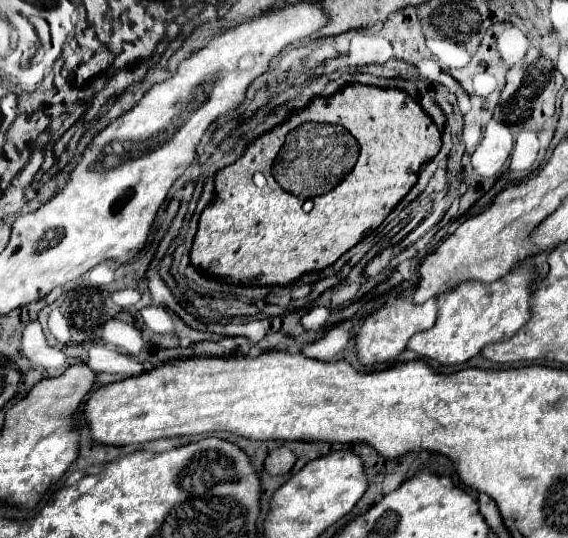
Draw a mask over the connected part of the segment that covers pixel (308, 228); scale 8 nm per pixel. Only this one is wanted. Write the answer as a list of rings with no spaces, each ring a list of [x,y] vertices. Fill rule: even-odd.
[[[348,84],[330,98],[314,98],[312,104],[306,110],[294,112],[286,122],[278,124],[270,132],[262,134],[256,138],[246,152],[242,154],[240,160],[234,164],[222,168],[216,174],[216,194],[210,200],[200,216],[198,222],[198,232],[194,238],[194,246],[190,252],[190,262],[192,266],[200,268],[202,272],[208,272],[212,276],[224,278],[232,284],[242,284],[242,286],[266,286],[266,284],[290,284],[298,280],[306,272],[322,270],[330,264],[334,264],[344,252],[348,252],[352,246],[356,246],[368,232],[376,230],[386,216],[394,210],[394,206],[410,192],[410,188],[418,182],[420,168],[428,160],[432,160],[442,146],[440,130],[434,124],[434,120],[424,114],[422,106],[410,98],[404,90],[394,90],[394,88],[376,88],[376,86],[362,86],[362,84]],[[304,122],[328,122],[328,124],[340,124],[344,126],[360,144],[360,158],[346,176],[334,190],[328,194],[316,196],[314,198],[314,210],[306,214],[302,210],[302,198],[284,192],[274,176],[272,176],[272,164],[286,140],[286,134],[294,130],[296,126]],[[256,172],[262,172],[266,176],[266,186],[258,188],[252,178]]]

